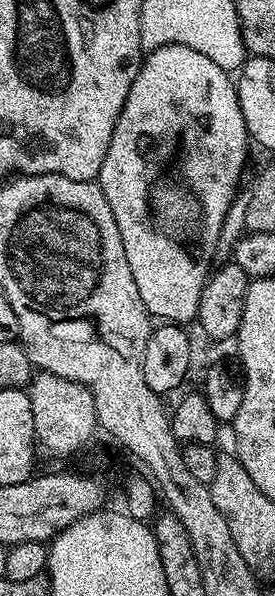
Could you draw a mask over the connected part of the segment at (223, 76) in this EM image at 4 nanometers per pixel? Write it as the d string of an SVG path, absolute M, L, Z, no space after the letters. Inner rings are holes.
M184 44L157 46L143 57L136 80L132 80L128 100L124 100L124 108L116 120L116 128L112 128L112 144L108 144L108 156L104 156L104 164L100 164L96 181L104 192L104 197L108 199L112 216L116 216L116 228L120 228L120 240L124 240L124 256L128 256L128 268L132 268L132 280L136 280L140 300L144 300L144 308L155 319L165 320L170 324L193 323L197 319L200 292L212 266L208 260L210 254L212 258L218 245L224 216L232 204L234 195L239 193L238 181L246 170L246 153L249 152L250 146L252 147L252 139L244 124L244 112L240 112L235 79L227 71L222 70L220 64L208 60L204 52L196 52L196 48L188 48Z

